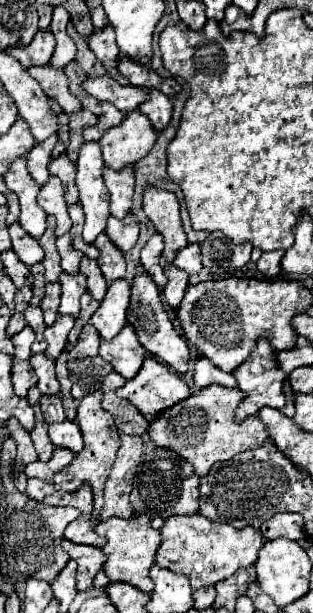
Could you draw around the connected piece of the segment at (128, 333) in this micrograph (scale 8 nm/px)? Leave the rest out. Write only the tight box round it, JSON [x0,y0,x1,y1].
[100,325,146,379]

